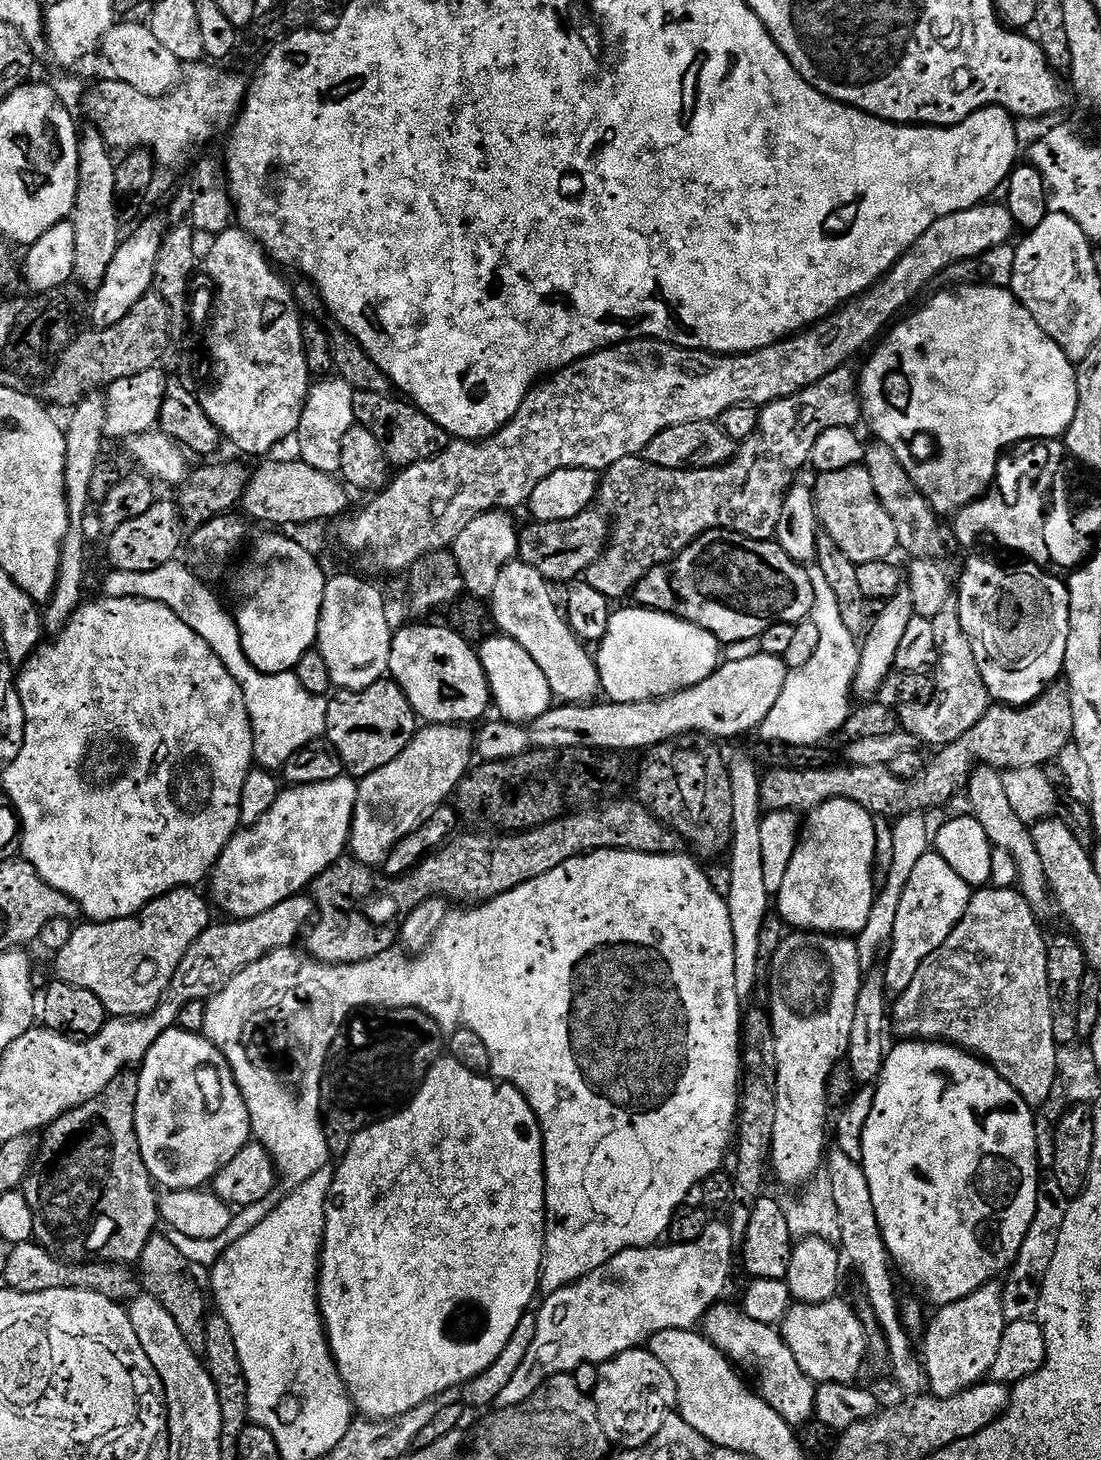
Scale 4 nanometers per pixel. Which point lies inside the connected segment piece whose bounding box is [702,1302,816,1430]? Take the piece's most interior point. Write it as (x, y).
(784, 1385)

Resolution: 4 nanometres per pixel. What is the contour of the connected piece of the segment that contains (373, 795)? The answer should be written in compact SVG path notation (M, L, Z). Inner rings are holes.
M428 724L421 727L416 735L382 770L374 770L374 774L363 777L358 784L358 802L354 806L352 833L348 838L350 852L361 864L369 866L383 865L388 859L392 848L402 838L410 835L415 828L420 827L437 808L445 803L444 800L453 795L459 788L461 780L468 775L470 765L474 760L474 740L471 735L464 736L465 729L459 724Z

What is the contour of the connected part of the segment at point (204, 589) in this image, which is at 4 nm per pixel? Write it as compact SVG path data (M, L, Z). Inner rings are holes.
M173 560L158 570L146 570L142 574L115 570L109 573L106 595L110 598L134 598L167 604L180 599L178 611L182 620L210 646L243 692L243 701L251 720L253 759L263 769L271 772L283 769L286 761L299 749L327 735L328 700L323 695L316 696L306 691L293 671L267 675L250 663L241 644L235 615L229 609L227 611L217 596L206 585L196 581L179 561Z

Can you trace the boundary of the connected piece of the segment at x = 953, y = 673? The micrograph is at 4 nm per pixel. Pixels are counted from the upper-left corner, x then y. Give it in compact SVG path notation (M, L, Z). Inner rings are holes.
M950 594L942 609L932 617L934 644L938 660L933 671L933 692L931 699L924 705L908 706L902 712L903 731L915 736L921 743L934 745L934 748L952 744L964 733L968 733L992 706L988 687L982 682L973 646L962 630L962 609L956 598Z

